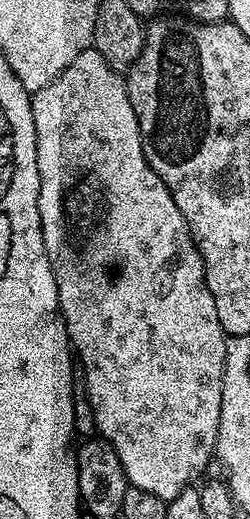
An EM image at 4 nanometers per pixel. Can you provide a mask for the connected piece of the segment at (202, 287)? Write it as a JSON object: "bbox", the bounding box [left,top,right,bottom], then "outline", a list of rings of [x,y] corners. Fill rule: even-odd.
{"bbox":[31,46,228,502],"outline":[[[94,46],[77,54],[77,58],[69,62],[69,66],[56,80],[34,93],[31,97],[31,109],[37,138],[37,170],[41,178],[39,213],[43,241],[49,254],[49,262],[53,266],[59,308],[63,311],[67,337],[71,339],[71,347],[78,363],[79,360],[83,363],[81,379],[87,386],[87,397],[93,406],[98,435],[111,444],[117,458],[121,458],[128,485],[139,487],[169,502],[188,491],[204,475],[202,472],[206,470],[207,463],[215,456],[215,443],[219,437],[221,382],[225,370],[228,335],[221,330],[217,306],[213,306],[213,294],[209,294],[209,286],[205,282],[203,259],[185,218],[181,218],[181,210],[177,210],[177,202],[173,202],[173,194],[167,189],[165,182],[157,178],[153,166],[149,166],[145,158],[141,130],[137,126],[137,114],[133,114],[133,102],[129,102],[126,79],[115,72],[109,62],[105,62],[105,58],[101,58]]]}

